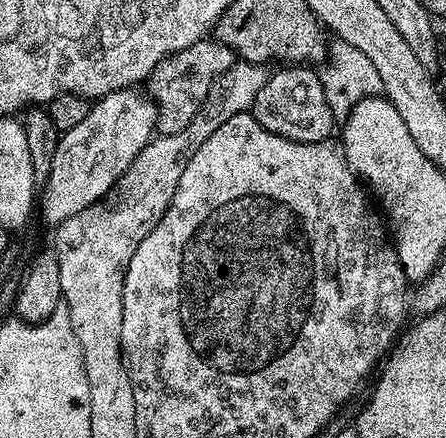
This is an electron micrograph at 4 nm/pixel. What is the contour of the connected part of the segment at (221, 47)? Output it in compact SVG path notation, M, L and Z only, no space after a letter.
M211 37L162 59L145 80L146 94L155 102L159 114L158 134L181 133L181 129L185 129L185 125L189 125L189 121L193 121L193 117L199 112L205 97L209 97L215 82L229 70L236 59L236 52L230 51L224 43Z

